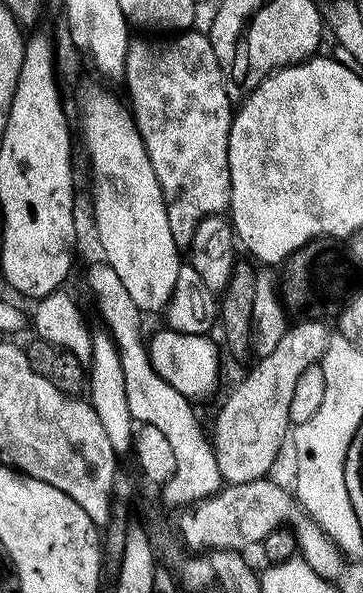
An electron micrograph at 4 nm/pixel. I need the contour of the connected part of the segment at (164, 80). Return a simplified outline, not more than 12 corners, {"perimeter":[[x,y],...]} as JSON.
{"perimeter":[[208,34],[130,38],[123,83],[171,237],[229,210]]}

